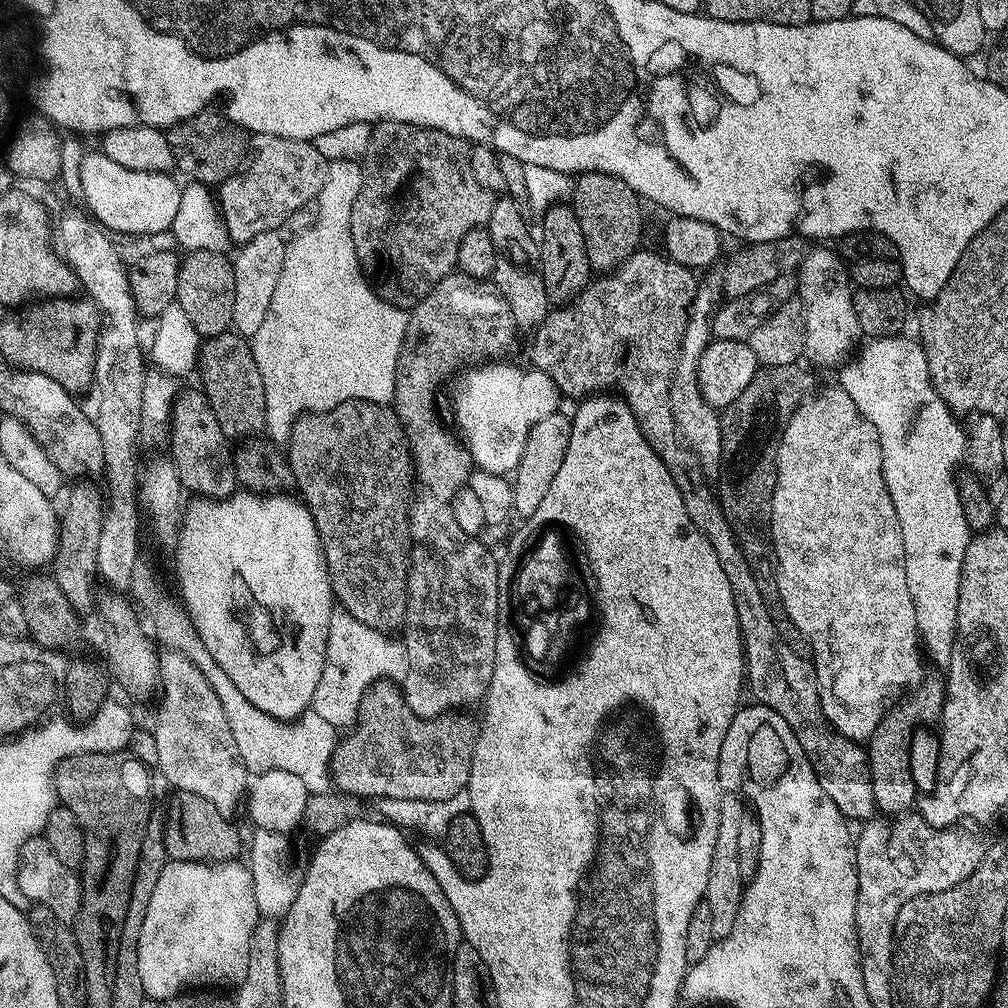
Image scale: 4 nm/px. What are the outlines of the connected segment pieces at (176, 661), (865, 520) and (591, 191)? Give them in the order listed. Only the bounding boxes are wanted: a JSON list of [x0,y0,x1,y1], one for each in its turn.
[[156,650,250,818],[772,386,922,742],[570,172,644,274]]

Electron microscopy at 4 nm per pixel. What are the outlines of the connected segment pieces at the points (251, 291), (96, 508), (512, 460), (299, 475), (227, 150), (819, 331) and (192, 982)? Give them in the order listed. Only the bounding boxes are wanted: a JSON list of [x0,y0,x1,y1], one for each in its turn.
[[231,231,286,338],[50,482,106,614],[456,362,562,476],[286,400,414,633],[168,108,250,186],[798,246,862,369],[138,860,259,999]]

